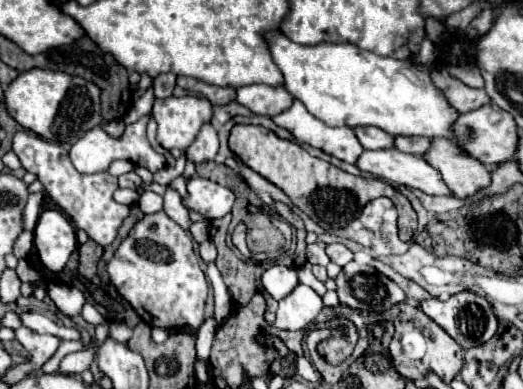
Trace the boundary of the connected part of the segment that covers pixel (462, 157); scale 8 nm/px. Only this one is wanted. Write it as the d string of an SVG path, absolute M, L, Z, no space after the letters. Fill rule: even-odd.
M435 138L433 150L425 154L425 160L441 172L445 184L457 198L469 198L491 184L491 172L453 140Z

